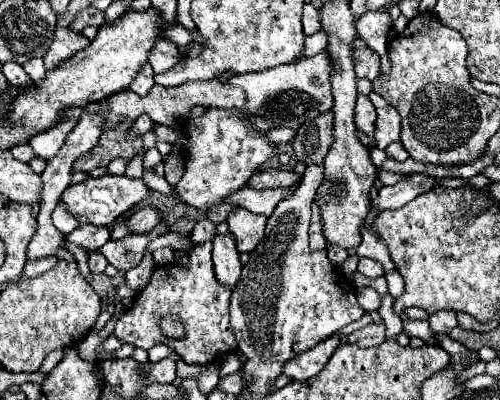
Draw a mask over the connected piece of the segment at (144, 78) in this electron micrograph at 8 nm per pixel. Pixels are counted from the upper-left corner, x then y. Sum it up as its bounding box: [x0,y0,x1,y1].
[130,64,154,96]

